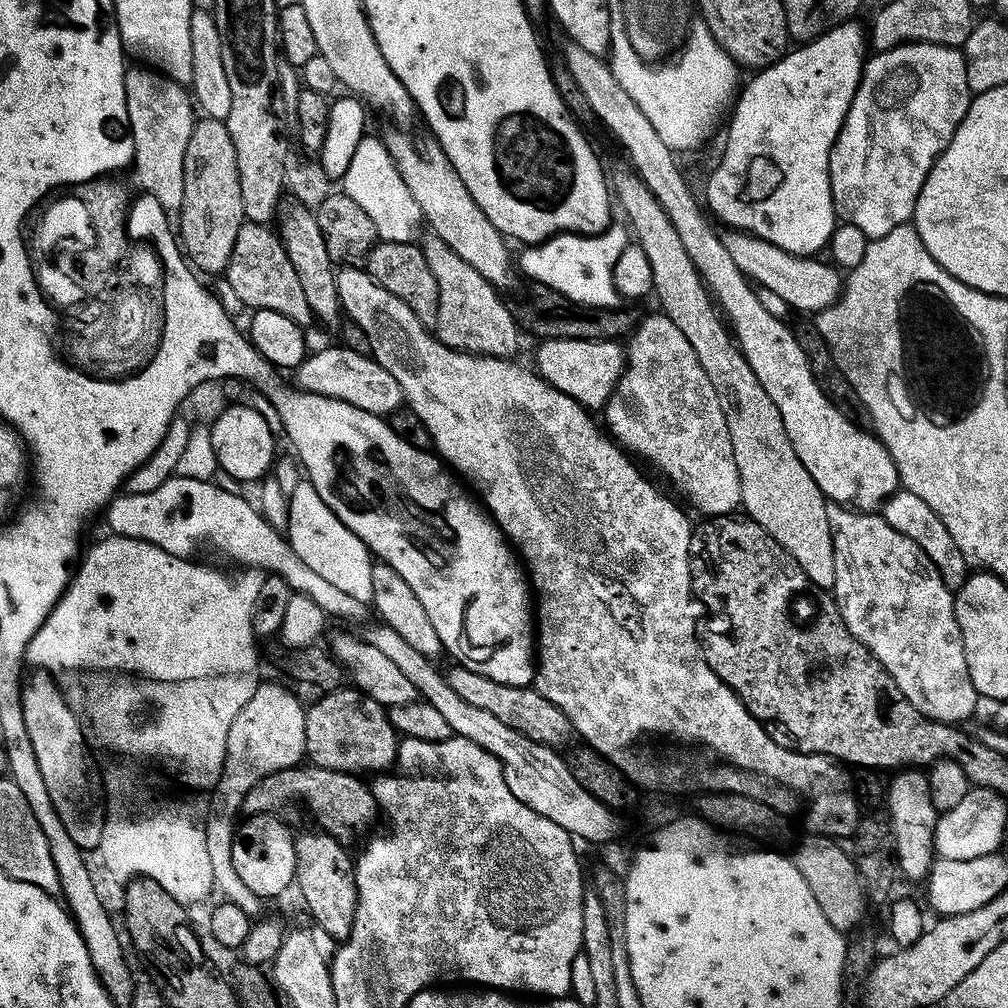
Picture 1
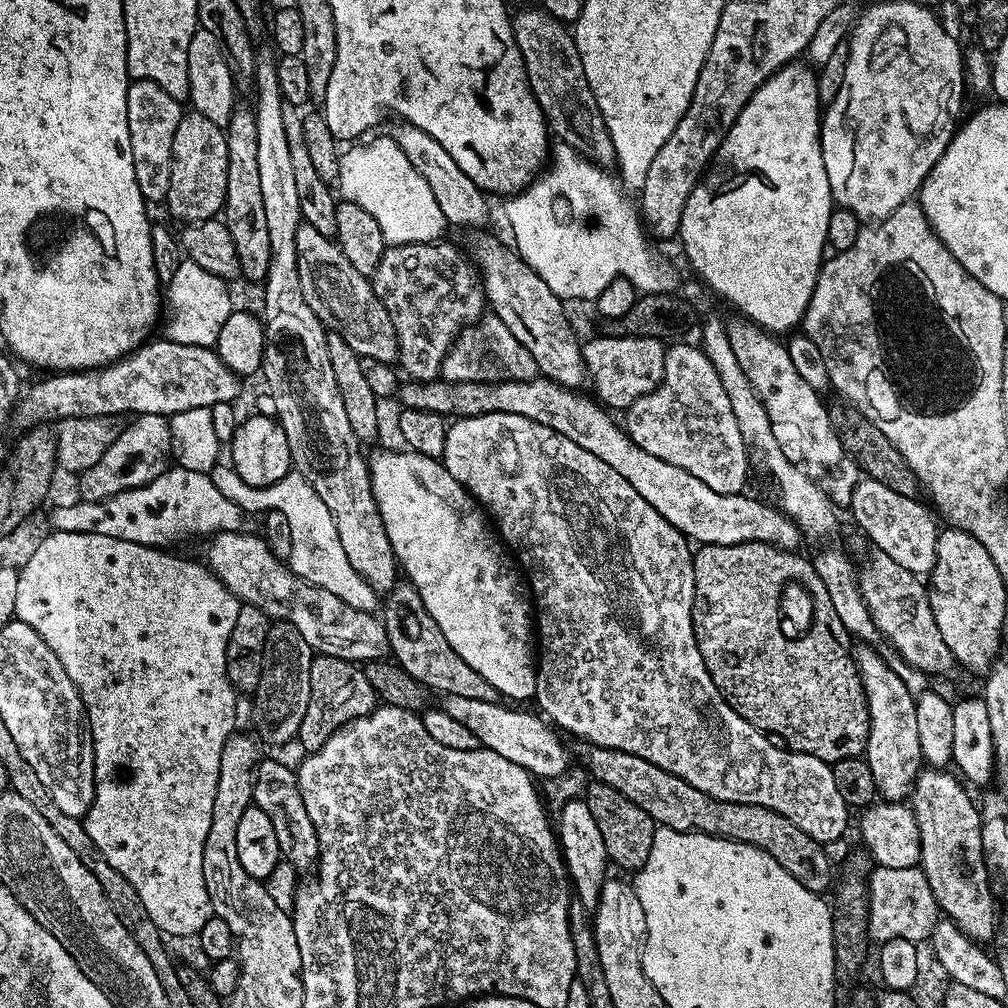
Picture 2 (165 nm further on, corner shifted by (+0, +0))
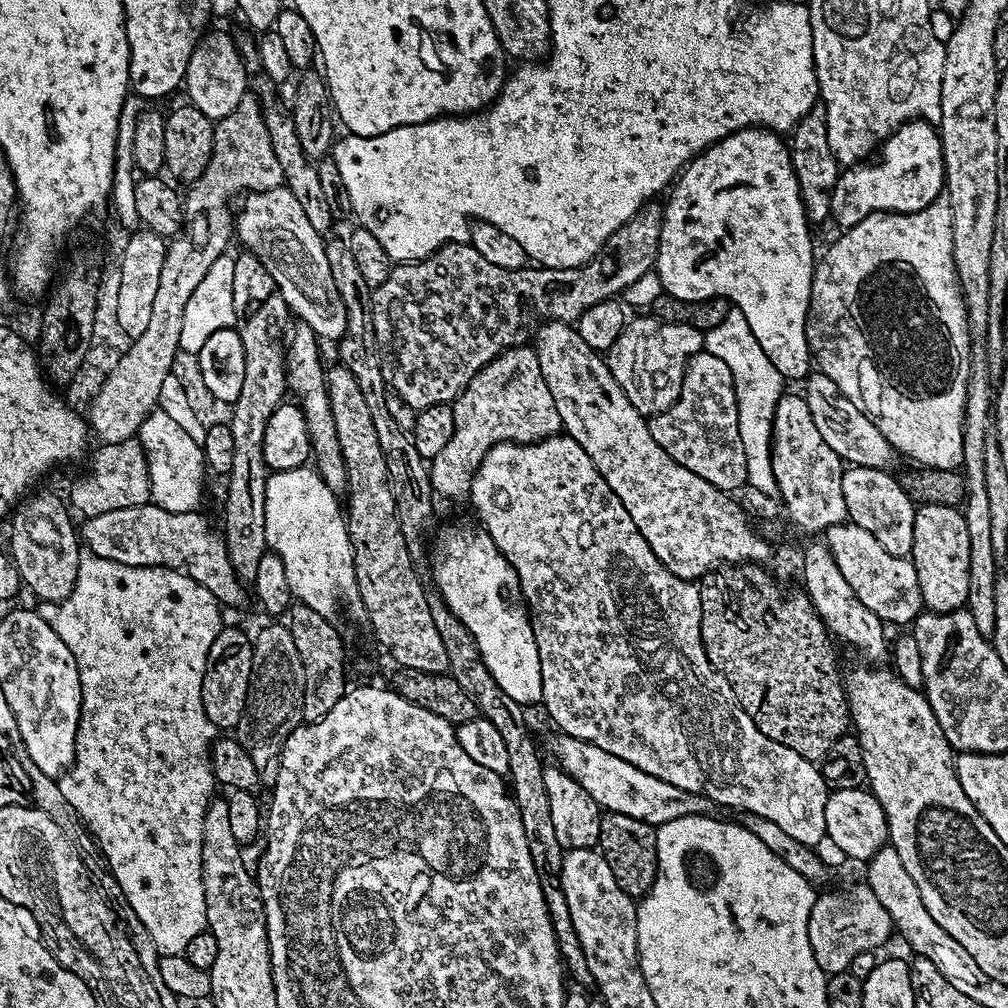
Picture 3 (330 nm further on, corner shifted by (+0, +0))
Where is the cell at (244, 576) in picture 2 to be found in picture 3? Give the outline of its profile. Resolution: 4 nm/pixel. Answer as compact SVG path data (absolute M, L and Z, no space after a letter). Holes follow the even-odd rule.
M151 502L142 506L126 506L126 510L109 510L107 514L87 517L83 521L84 525L79 525L78 535L83 547L93 556L110 558L110 562L118 562L122 566L169 568L194 578L198 586L206 586L206 590L210 590L210 594L214 594L221 605L240 604L244 600L245 585L238 579L234 566L230 566L230 554L224 545L223 535L208 525L208 520L202 513L200 510L171 512Z

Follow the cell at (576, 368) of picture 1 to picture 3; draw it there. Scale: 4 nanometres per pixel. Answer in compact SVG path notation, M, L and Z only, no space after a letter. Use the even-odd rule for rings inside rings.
M651 314L629 319L614 346L606 353L606 363L614 382L622 386L626 398L646 418L657 416L662 410L674 406L682 390L682 378L688 359L702 351L706 344L705 333L694 326L662 322Z

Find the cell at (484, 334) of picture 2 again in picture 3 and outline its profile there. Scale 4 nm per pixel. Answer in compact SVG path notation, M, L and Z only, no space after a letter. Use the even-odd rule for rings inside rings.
M524 347L507 348L501 356L495 356L456 397L452 404L454 434L430 462L432 491L437 497L467 497L472 476L494 445L508 441L530 444L561 431L558 406L554 406L554 394L542 378L535 347Z

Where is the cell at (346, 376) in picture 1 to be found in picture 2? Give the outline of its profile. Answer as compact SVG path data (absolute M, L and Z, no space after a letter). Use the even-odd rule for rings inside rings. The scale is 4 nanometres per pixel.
M437 378L431 382L404 382L398 388L399 403L406 408L414 410L430 410L438 412L445 418L479 417L490 412L509 412L514 415L521 415L523 418L533 419L534 422L548 426L558 434L564 435L571 442L576 442L582 446L583 450L588 450L596 454L606 465L618 471L631 486L662 516L670 526L674 526L678 531L688 538L689 541L697 545L717 544L718 546L730 546L731 544L741 544L742 542L762 542L772 544L775 548L786 548L789 550L799 549L802 531L799 526L781 512L779 507L763 504L760 500L755 500L749 494L718 494L718 490L710 490L706 482L699 478L694 478L694 474L689 474L687 470L681 470L679 466L673 466L671 462L662 462L662 458L654 458L654 454L646 454L624 431L619 423L611 420L609 409L601 406L591 395L583 396L583 391L575 388L563 388L560 384L555 384L553 380L547 378L537 378L534 380L502 380L499 384L449 384L443 379Z

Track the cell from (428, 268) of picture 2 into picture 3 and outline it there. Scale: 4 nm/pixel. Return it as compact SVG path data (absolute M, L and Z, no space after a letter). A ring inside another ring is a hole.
M656 202L645 203L644 207L636 209L635 214L630 216L628 221L622 224L618 230L614 230L614 234L610 234L610 238L604 242L604 245L598 249L591 260L581 264L578 268L525 266L514 270L506 270L502 266L494 266L494 262L486 262L486 258L482 258L482 254L478 254L478 250L474 250L471 243L468 242L463 244L443 244L437 252L431 252L424 260L397 263L393 267L392 273L386 278L386 282L382 282L377 288L372 289L372 321L374 322L374 334L376 335L378 350L380 351L380 365L382 366L385 385L390 386L391 391L402 398L402 402L406 402L411 408L417 410L429 408L435 404L452 404L470 382L470 378L474 378L474 374L478 370L482 370L495 356L501 356L507 348L515 348L521 343L520 300L525 300L538 315L544 316L540 318L543 318L545 321L563 320L565 322L575 322L580 319L581 314L586 310L590 310L590 306L594 306L603 300L619 297L630 286L634 286L634 282L638 282L638 278L642 278L648 272L653 271L656 267L656 255L658 254L658 242L662 234L663 217L664 209L659 203L657 205Z

